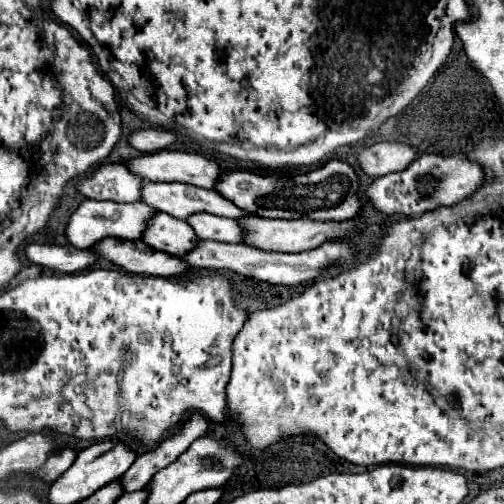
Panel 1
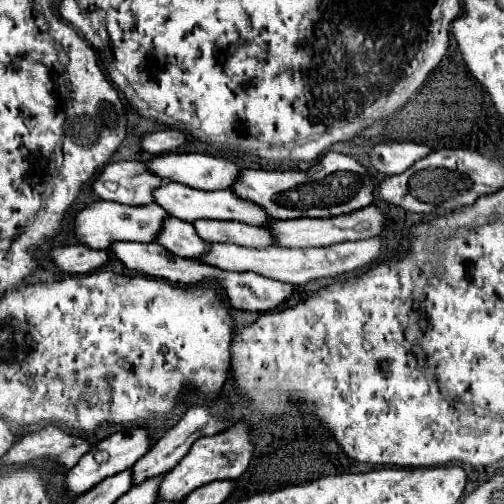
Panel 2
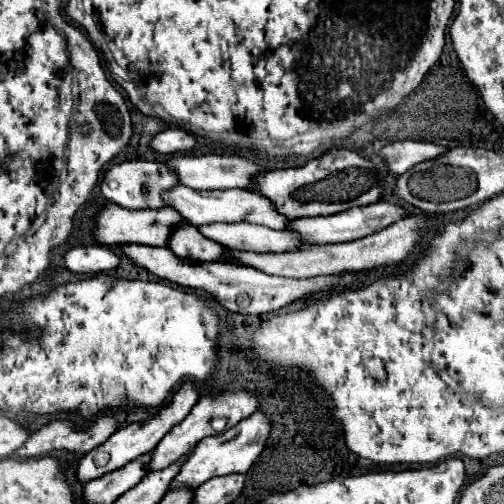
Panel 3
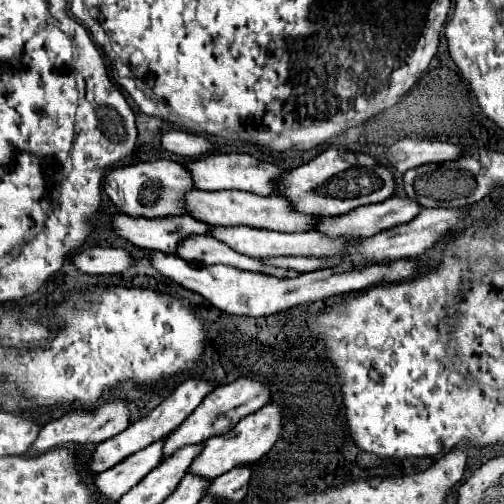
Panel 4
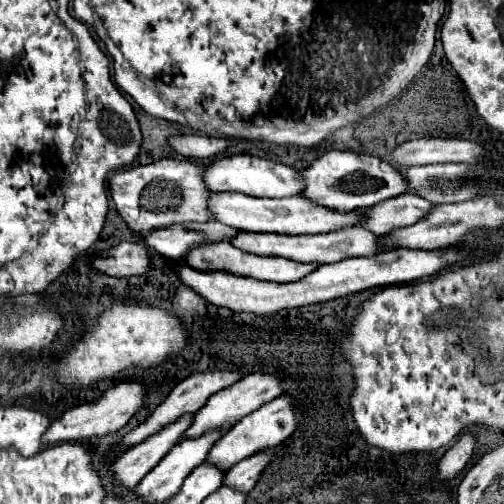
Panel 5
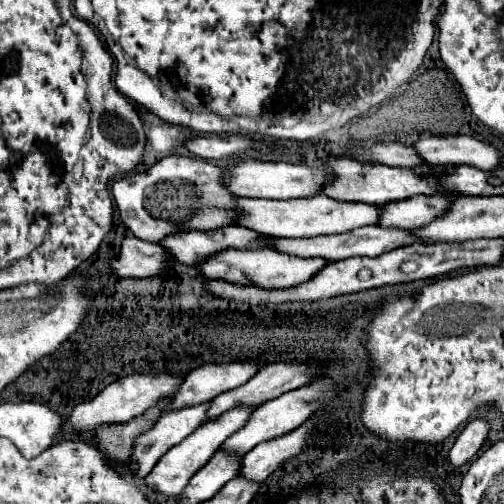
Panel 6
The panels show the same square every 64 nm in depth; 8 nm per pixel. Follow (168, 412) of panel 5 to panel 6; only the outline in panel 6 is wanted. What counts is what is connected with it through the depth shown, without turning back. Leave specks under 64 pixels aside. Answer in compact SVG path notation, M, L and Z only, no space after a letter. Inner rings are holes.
M228 362L196 368L186 376L180 392L172 400L170 410L214 400L222 392L246 384L262 366L264 364L258 362Z

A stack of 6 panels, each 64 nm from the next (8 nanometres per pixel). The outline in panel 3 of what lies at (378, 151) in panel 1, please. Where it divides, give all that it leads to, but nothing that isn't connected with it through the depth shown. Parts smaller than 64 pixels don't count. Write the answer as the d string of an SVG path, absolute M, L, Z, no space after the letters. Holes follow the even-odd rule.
M398 140L380 150L380 156L388 162L390 170L394 174L404 174L412 166L426 162L426 160L436 160L438 156L446 154L450 148L440 146L434 142L424 142L424 140Z

